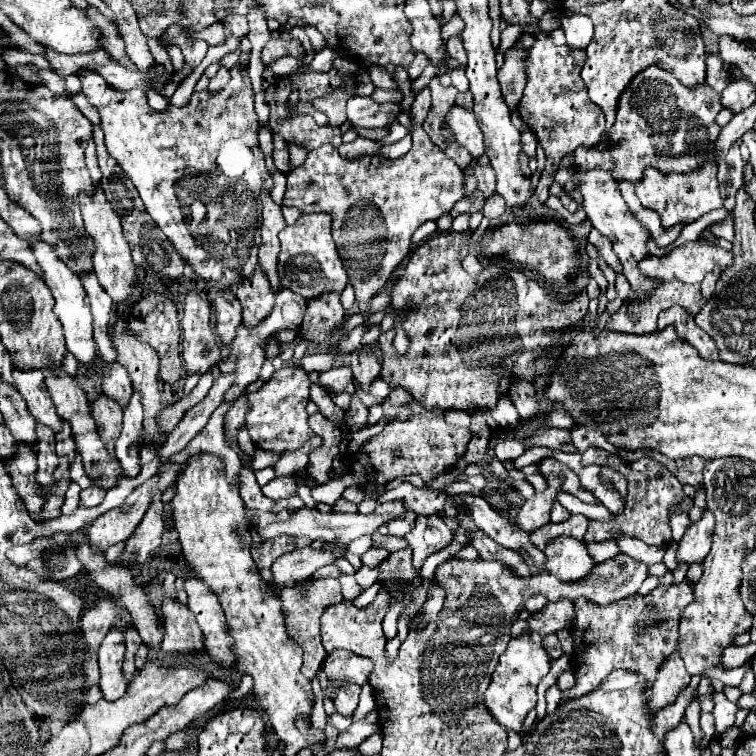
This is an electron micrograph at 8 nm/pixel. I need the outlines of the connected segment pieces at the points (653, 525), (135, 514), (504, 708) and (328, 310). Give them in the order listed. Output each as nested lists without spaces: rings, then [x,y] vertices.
[[[590,448],[588,452],[582,454],[582,464],[598,464],[598,466],[614,468],[628,480],[626,510],[620,516],[616,516],[616,520],[612,520],[612,522],[592,522],[584,536],[584,542],[604,542],[610,536],[624,532],[624,534],[644,540],[650,546],[670,544],[672,534],[670,534],[670,526],[668,526],[668,508],[672,504],[678,504],[684,498],[684,492],[682,492],[682,484],[662,464],[658,464],[654,460],[636,460],[634,464],[626,464],[616,454],[608,454],[608,452],[596,450],[596,448]]]
[[[174,466],[150,480],[146,480],[142,486],[138,486],[122,506],[112,508],[98,516],[92,522],[92,530],[88,534],[88,544],[92,552],[104,552],[106,548],[126,542],[134,528],[140,524],[144,512],[150,506],[150,492],[152,490],[166,490],[168,486],[174,486],[176,474],[180,466]]]
[[[526,630],[520,638],[512,638],[506,652],[500,656],[496,672],[492,674],[492,682],[486,690],[484,702],[490,714],[506,728],[518,732],[522,740],[530,738],[530,732],[522,734],[522,722],[526,714],[536,706],[536,686],[550,670],[550,656],[542,648],[542,636],[538,632]]]
[[[324,292],[318,298],[308,300],[306,316],[302,322],[302,334],[310,340],[310,346],[320,342],[332,344],[332,352],[338,352],[336,342],[328,338],[328,332],[344,322],[344,308],[338,292]]]

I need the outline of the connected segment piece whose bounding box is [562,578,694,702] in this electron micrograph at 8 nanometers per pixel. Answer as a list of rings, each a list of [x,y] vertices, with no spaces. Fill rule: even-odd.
[[[682,580],[666,588],[656,588],[646,596],[624,598],[608,606],[598,606],[590,600],[576,600],[576,622],[570,630],[574,638],[574,674],[576,684],[562,692],[562,702],[592,692],[614,668],[636,668],[646,678],[646,692],[654,686],[662,664],[678,650],[678,620],[690,600],[694,600],[694,582]],[[650,608],[654,614],[648,616]],[[664,612],[664,622],[652,622]]]

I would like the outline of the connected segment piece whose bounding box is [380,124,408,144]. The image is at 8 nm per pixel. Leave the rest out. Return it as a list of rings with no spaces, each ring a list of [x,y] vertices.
[[[392,124],[390,126],[390,134],[384,138],[384,140],[380,140],[382,144],[394,144],[394,142],[398,142],[400,138],[404,138],[408,134],[408,130],[402,126],[402,124]]]

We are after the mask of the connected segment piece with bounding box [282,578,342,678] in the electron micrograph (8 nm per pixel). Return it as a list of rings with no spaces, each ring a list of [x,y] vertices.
[[[330,578],[330,580],[316,580],[312,584],[300,584],[296,588],[288,588],[288,590],[282,590],[282,612],[284,612],[284,618],[286,618],[286,628],[288,628],[288,634],[290,638],[294,638],[302,650],[304,650],[304,676],[306,678],[314,678],[316,676],[316,670],[318,666],[324,662],[326,658],[326,652],[320,644],[320,614],[324,612],[324,608],[328,604],[336,604],[342,600],[342,594],[340,594],[340,584],[338,580]]]

